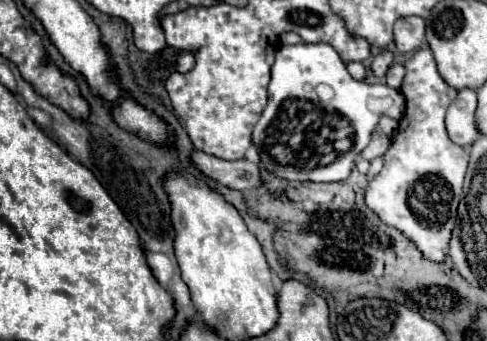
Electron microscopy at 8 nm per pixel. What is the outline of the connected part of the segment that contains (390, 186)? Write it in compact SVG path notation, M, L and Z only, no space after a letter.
M429 48L417 50L405 62L405 70L401 92L407 100L407 108L393 134L391 148L383 156L383 170L367 186L365 202L385 224L401 230L425 258L443 262L447 258L447 244L455 226L469 162L469 154L459 144L451 142L445 132L445 112L457 96L457 90L439 76Z

